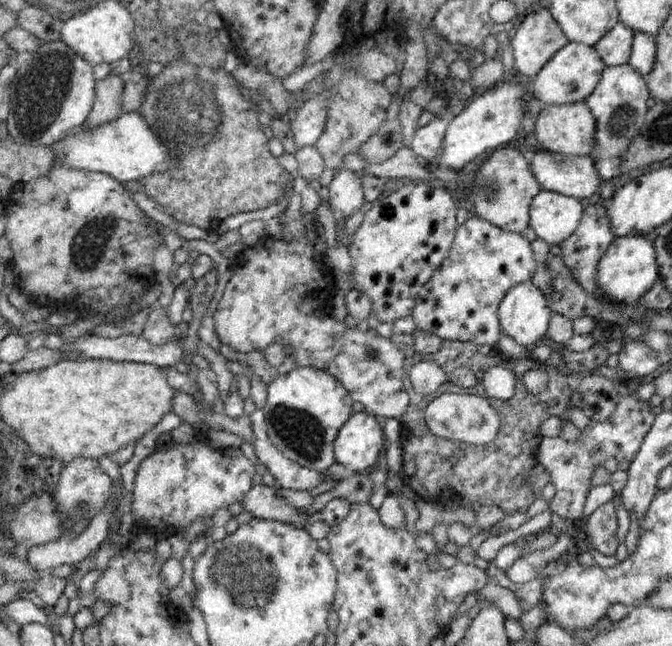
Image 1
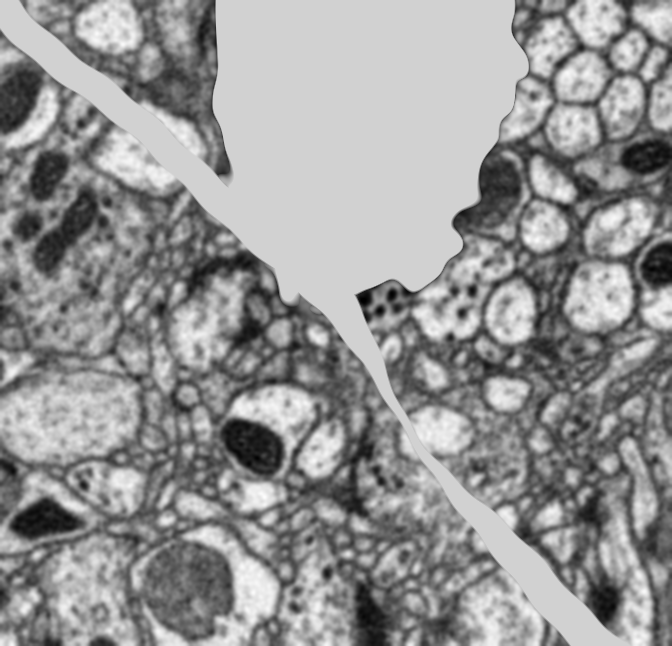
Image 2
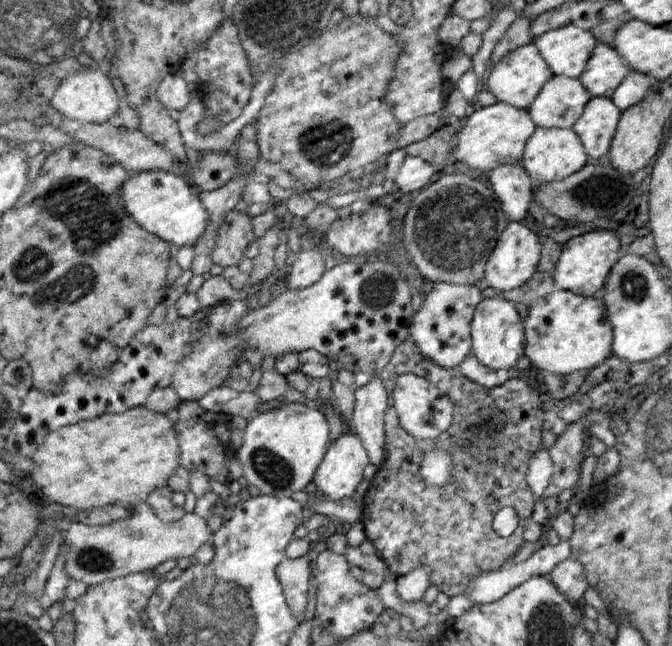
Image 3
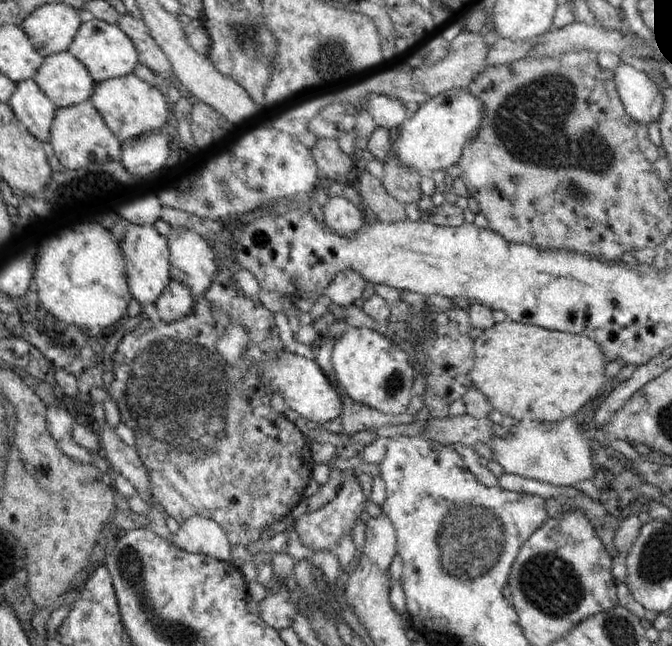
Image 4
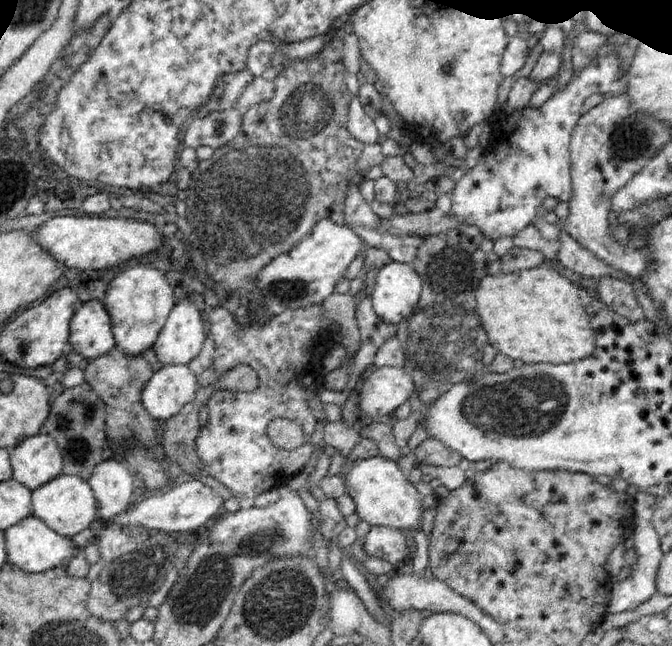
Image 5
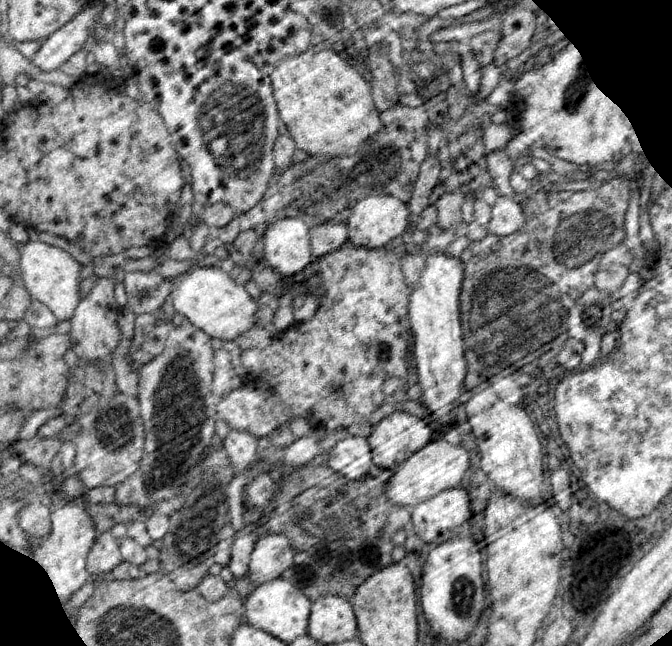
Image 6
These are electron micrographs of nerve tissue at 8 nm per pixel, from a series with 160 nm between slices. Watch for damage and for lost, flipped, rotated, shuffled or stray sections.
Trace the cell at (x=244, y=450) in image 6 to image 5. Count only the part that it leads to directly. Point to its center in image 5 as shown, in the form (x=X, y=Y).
(x=181, y=507)

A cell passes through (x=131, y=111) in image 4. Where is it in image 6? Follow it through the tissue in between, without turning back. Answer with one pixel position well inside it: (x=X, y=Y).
(x=277, y=607)

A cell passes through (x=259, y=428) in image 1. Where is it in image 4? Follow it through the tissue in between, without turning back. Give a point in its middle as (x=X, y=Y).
(x=455, y=538)

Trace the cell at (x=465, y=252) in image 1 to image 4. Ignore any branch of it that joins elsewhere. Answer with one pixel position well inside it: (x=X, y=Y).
(x=192, y=264)

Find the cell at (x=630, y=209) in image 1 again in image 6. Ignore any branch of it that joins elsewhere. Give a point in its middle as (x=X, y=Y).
(x=446, y=516)

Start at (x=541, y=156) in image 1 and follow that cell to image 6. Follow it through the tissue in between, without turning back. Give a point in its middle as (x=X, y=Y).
(x=273, y=555)

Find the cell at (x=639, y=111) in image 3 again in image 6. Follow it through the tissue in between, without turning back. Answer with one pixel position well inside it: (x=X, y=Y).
(x=385, y=606)

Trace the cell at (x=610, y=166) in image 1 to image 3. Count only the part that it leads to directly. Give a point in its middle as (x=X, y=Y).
(x=596, y=127)

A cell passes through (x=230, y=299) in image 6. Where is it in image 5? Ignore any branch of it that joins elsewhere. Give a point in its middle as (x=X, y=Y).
(x=383, y=494)

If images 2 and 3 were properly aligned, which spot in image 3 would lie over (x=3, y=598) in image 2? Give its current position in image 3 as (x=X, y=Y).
(x=22, y=645)

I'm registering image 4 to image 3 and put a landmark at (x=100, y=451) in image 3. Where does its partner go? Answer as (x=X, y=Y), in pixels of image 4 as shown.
(x=561, y=353)

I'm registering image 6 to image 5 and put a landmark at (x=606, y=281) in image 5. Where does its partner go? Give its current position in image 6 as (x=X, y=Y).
(x=324, y=14)

